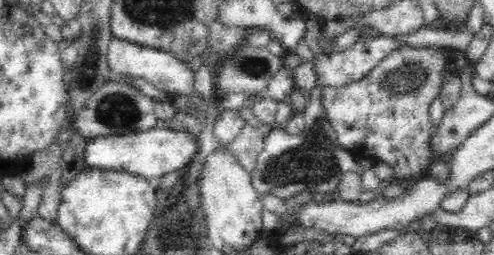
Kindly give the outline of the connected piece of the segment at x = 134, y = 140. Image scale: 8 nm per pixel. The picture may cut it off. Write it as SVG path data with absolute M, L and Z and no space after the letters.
M156 128L148 133L100 136L88 139L82 160L85 167L94 170L114 170L152 180L177 168L186 167L198 148L195 143L184 132L164 128Z

